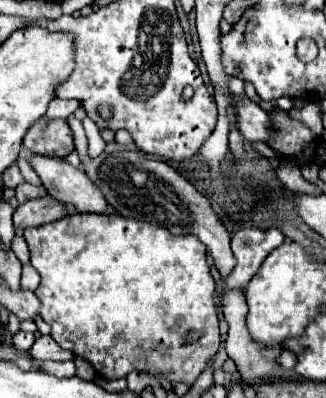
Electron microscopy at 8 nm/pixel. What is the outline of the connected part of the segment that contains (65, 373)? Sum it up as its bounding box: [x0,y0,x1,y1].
[32,359,76,379]

